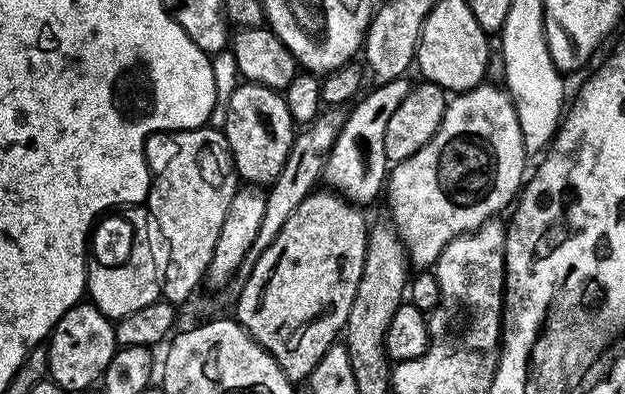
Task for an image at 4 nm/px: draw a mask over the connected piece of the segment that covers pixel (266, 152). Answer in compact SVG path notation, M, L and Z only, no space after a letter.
M239 82L228 100L224 134L234 155L234 169L239 180L250 185L274 183L276 177L280 177L280 169L284 169L284 161L288 161L288 149L292 149L296 134L296 124L292 113L288 113L285 94L259 83Z

